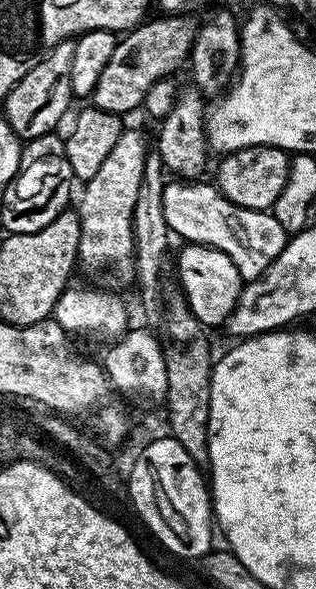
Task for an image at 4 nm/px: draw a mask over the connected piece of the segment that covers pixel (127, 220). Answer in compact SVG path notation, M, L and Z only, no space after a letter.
M122 130L119 141L107 153L99 173L84 180L85 192L81 195L81 236L79 237L80 270L89 275L102 275L121 283L134 274L133 264L133 210L143 177L144 161L151 152L151 143L141 131Z

